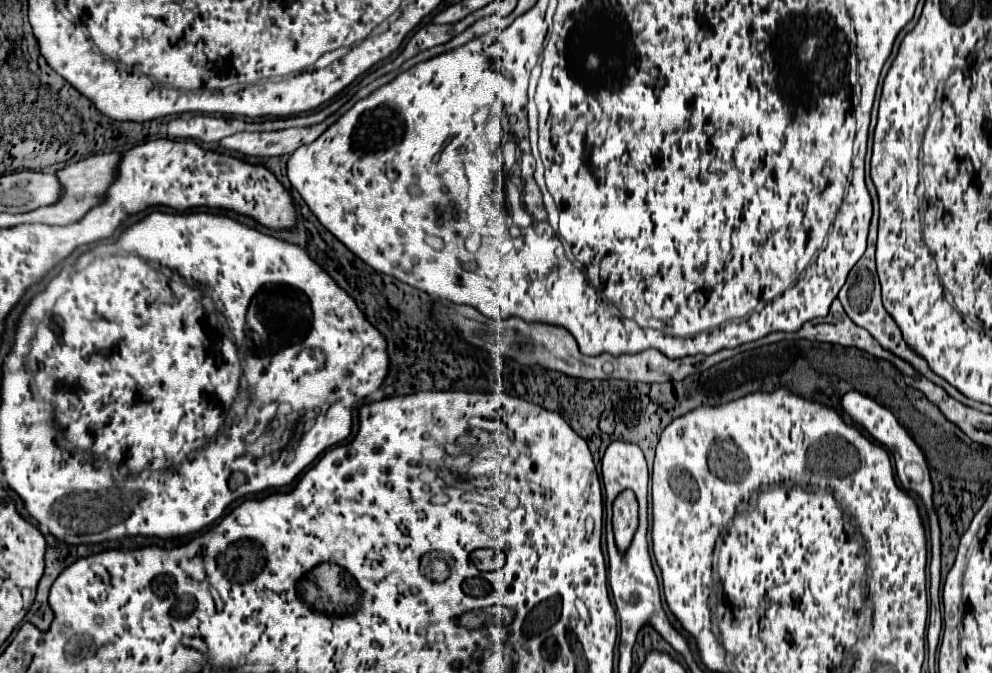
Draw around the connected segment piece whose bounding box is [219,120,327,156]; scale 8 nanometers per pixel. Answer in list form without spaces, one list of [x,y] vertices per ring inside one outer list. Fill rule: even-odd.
[[[327,120],[305,126],[305,128],[287,128],[275,132],[239,132],[223,138],[219,144],[229,150],[237,150],[247,156],[281,156],[293,154],[299,146],[313,142],[327,130]]]

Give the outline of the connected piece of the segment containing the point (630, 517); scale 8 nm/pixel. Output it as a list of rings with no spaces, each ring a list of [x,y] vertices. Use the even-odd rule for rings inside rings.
[[[625,490],[617,496],[613,504],[613,532],[615,542],[621,552],[627,550],[631,544],[631,538],[637,530],[637,500],[631,490]]]

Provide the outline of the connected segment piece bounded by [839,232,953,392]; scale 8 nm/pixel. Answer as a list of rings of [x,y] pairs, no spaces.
[[[875,232],[869,234],[869,242],[867,242],[867,250],[863,254],[863,258],[855,264],[855,268],[851,270],[851,274],[847,276],[847,282],[845,286],[841,288],[839,292],[839,302],[843,304],[847,316],[861,328],[865,328],[885,350],[893,352],[895,356],[903,358],[905,362],[909,362],[921,376],[929,378],[933,384],[939,384],[945,392],[953,392],[953,386],[947,384],[943,378],[939,378],[937,374],[933,374],[927,366],[927,362],[923,362],[921,356],[917,356],[913,350],[909,350],[909,346],[905,344],[903,336],[901,336],[901,330],[899,326],[893,322],[893,318],[887,314],[887,310],[883,308],[881,304],[881,288],[879,288],[879,282],[877,282],[877,270],[875,270]]]

